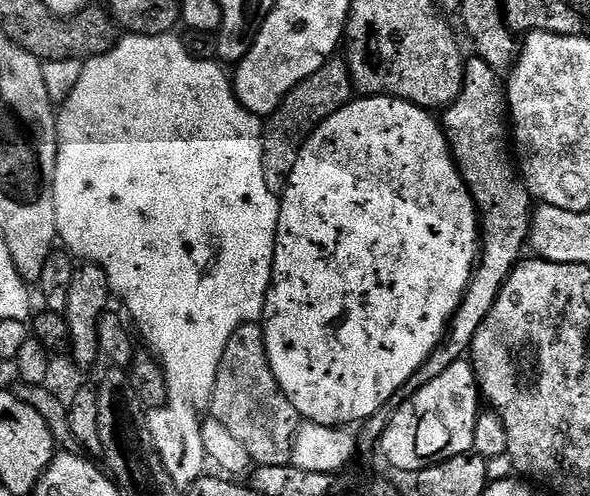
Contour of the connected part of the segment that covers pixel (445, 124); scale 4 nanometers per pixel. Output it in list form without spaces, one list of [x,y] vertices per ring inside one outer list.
[[[477,55],[472,56],[472,61],[470,58],[466,62],[463,71],[461,95],[457,95],[455,102],[442,110],[441,124],[447,135],[447,142],[451,144],[451,155],[455,158],[455,166],[459,168],[459,174],[462,175],[463,182],[467,184],[471,198],[475,200],[475,208],[481,222],[481,252],[477,258],[475,276],[472,277],[467,294],[463,296],[462,303],[459,304],[454,317],[451,318],[449,332],[444,336],[440,345],[431,352],[426,363],[400,387],[398,394],[392,397],[390,402],[384,405],[379,412],[367,418],[362,426],[363,433],[361,429],[362,440],[364,437],[367,441],[378,442],[382,438],[383,432],[386,431],[387,424],[391,422],[391,416],[395,414],[395,410],[402,407],[404,401],[417,395],[417,391],[421,391],[421,387],[433,383],[433,379],[437,379],[437,375],[441,375],[441,371],[445,371],[445,367],[449,367],[455,361],[464,360],[468,356],[473,339],[477,335],[477,327],[481,327],[481,323],[485,323],[489,311],[493,311],[493,303],[497,303],[497,299],[501,295],[501,287],[505,287],[509,275],[524,256],[523,245],[525,249],[531,235],[533,198],[530,191],[527,190],[527,184],[523,182],[521,170],[513,156],[513,145],[509,140],[507,87],[500,70],[489,67],[489,63],[485,63],[485,59],[481,59]]]

